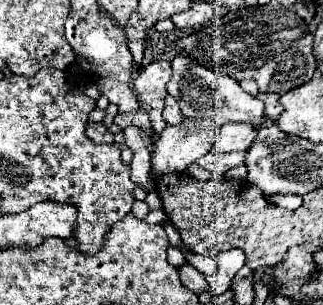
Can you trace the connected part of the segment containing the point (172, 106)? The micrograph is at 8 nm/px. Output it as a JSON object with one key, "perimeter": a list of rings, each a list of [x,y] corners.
{"perimeter":[[[167,95],[165,99],[165,109],[163,109],[163,119],[167,125],[179,125],[181,121],[185,121],[185,117],[181,115],[181,109],[179,109],[179,103]]]}

